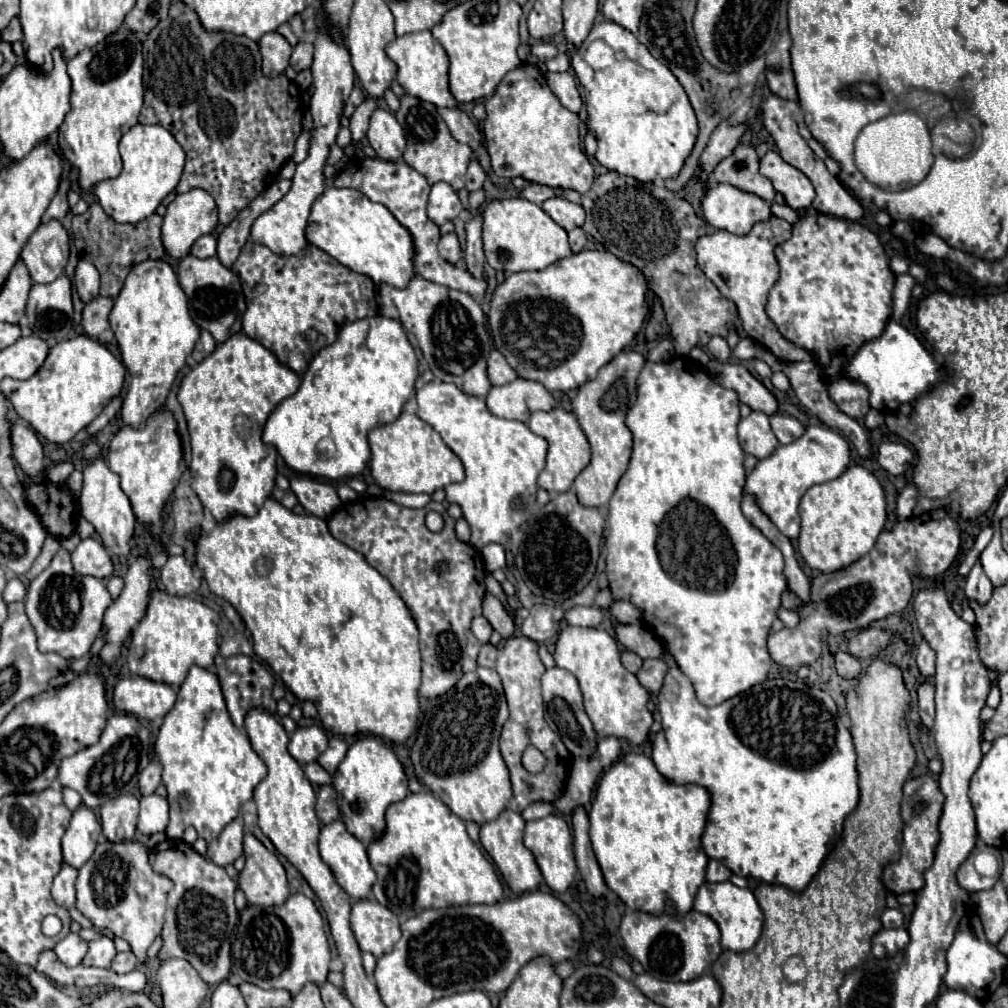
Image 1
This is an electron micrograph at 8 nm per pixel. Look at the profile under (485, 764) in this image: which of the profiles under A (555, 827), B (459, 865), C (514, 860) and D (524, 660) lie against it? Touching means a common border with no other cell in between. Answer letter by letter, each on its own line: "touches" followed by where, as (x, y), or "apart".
A: apart
B: touches (445, 804)
C: touches (495, 818)
D: touches (502, 728)

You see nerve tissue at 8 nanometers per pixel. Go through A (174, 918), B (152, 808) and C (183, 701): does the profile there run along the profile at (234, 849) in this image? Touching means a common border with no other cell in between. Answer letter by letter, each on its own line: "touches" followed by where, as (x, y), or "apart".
A: touches (214, 863)
B: apart
C: touches (223, 828)

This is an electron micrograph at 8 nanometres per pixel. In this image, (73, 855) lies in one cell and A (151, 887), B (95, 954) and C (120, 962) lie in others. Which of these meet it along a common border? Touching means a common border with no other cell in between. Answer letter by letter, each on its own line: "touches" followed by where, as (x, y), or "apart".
A: touches (91, 854)
B: apart
C: apart

